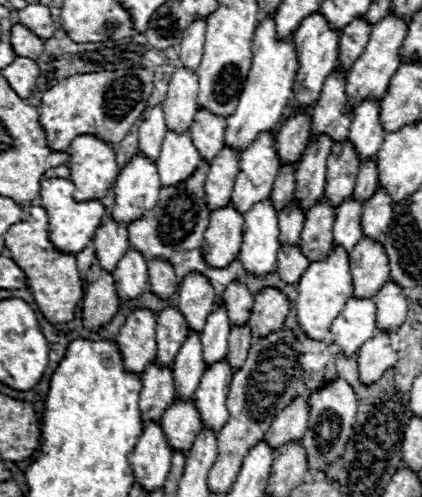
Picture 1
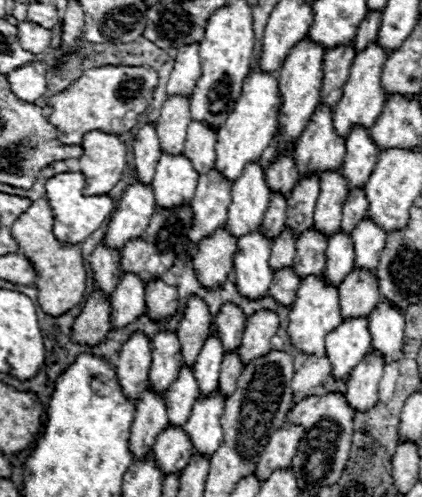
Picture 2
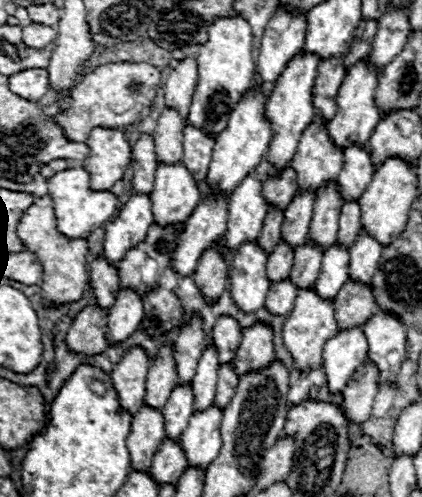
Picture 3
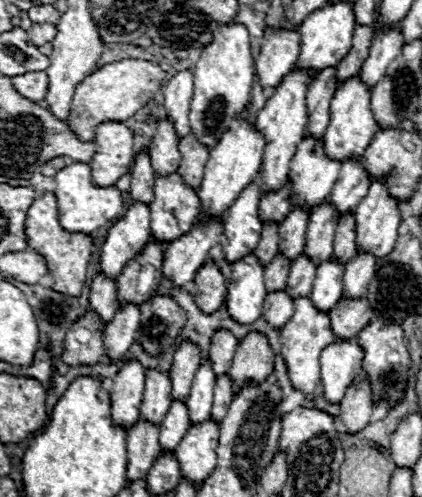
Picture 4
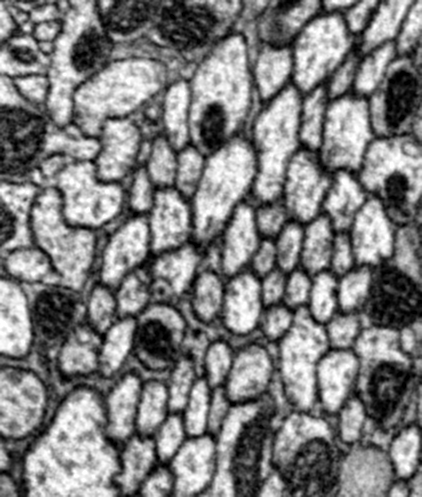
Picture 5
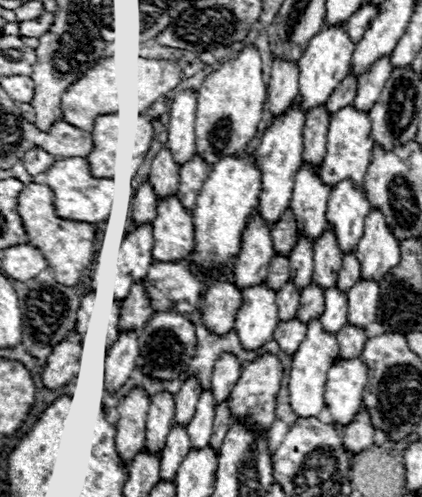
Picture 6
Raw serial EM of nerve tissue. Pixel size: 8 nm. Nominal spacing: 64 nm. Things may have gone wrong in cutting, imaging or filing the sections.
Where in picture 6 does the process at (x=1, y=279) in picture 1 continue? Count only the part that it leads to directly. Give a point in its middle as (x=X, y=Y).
(x=23, y=263)

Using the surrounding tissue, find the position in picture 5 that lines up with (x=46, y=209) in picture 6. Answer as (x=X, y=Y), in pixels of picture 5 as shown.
(x=60, y=211)

